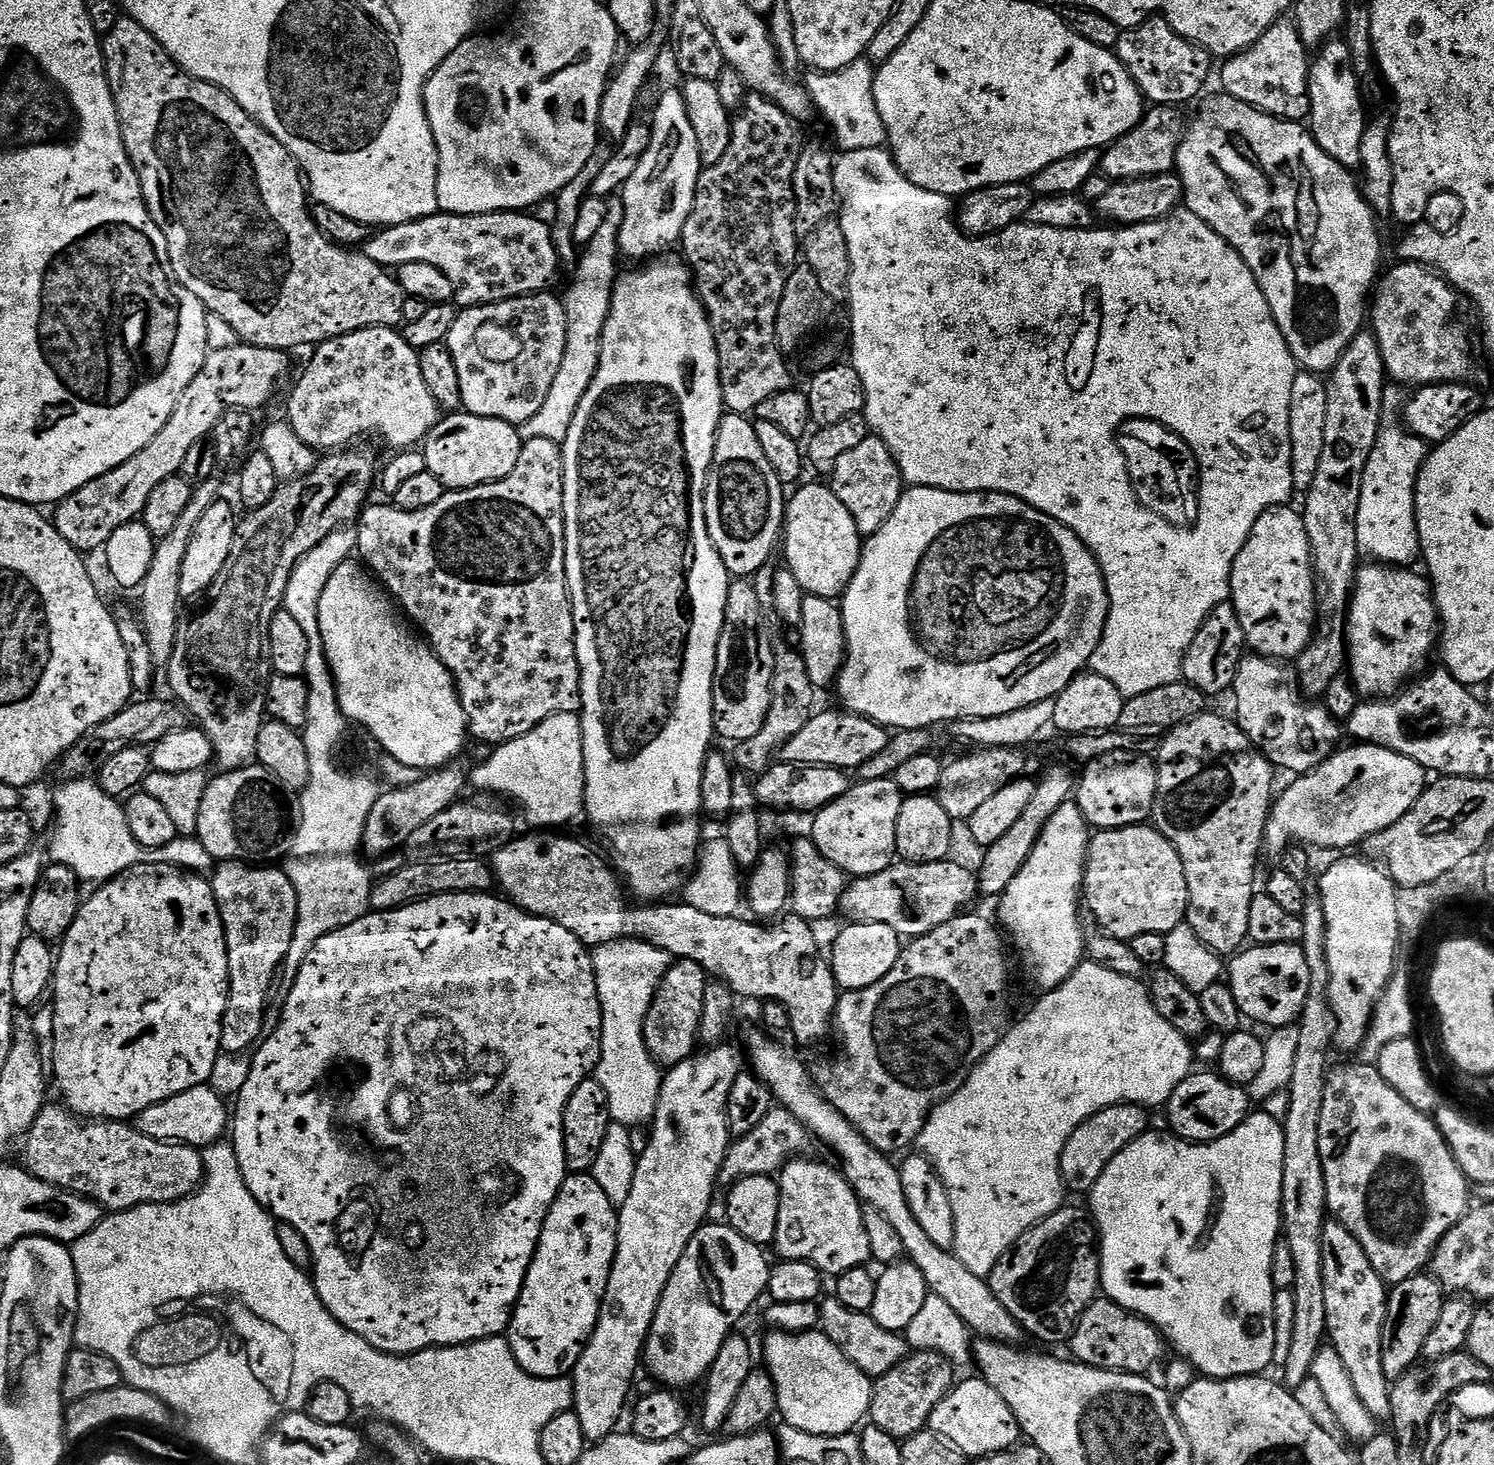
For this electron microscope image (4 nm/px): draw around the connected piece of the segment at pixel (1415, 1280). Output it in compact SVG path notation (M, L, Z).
M1431 1274L1406 1278L1406 1282L1395 1285L1389 1291L1386 1322L1382 1330L1382 1370L1389 1382L1406 1374L1424 1356L1426 1338L1430 1338L1430 1330L1434 1330L1445 1303L1446 1290Z

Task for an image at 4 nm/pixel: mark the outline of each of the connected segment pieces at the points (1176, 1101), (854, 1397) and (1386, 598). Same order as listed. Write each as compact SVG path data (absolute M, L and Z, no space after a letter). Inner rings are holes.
M1193 1071L1177 1086L1168 1100L1167 1127L1182 1140L1191 1140L1194 1144L1208 1144L1211 1140L1230 1134L1250 1115L1249 1093L1241 1085L1232 1084L1215 1071L1212 1072Z
M774 1330L768 1335L764 1344L764 1364L774 1378L777 1411L787 1427L815 1436L844 1436L865 1423L863 1420L868 1416L872 1401L873 1381L858 1366L854 1366L854 1362L850 1362L850 1358L846 1358L846 1354L842 1354L842 1350L838 1350L838 1346L834 1346L823 1331L794 1333Z
M1375 562L1365 563L1357 571L1356 582L1352 589L1352 602L1348 606L1346 668L1350 673L1352 685L1356 687L1361 697L1395 696L1413 677L1425 671L1424 663L1427 662L1428 655L1437 651L1441 627L1440 613L1436 611L1436 597L1432 594L1429 577L1424 574L1419 576L1412 571L1416 570L1411 567L1398 568Z

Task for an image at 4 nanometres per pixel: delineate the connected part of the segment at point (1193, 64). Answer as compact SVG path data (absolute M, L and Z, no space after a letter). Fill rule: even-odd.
M1159 14L1144 20L1136 28L1121 31L1114 51L1122 66L1128 68L1145 101L1152 106L1184 106L1203 90L1208 75L1214 72L1214 60L1209 52L1178 35Z

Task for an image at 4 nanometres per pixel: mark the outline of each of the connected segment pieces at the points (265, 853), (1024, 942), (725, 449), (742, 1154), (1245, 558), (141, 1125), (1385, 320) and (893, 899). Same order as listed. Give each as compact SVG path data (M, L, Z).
M257 762L219 774L205 783L195 839L206 846L216 862L268 866L283 861L292 849L298 823L298 808L289 790L270 769Z
M1075 802L1063 804L1054 813L1054 818L1046 822L1046 830L1042 830L1030 858L1026 858L1026 866L1018 870L1018 878L1014 878L1014 882L1010 882L1010 886L1006 886L1006 890L998 898L1001 920L999 923L1011 947L1013 944L1020 951L1020 956L1024 959L1025 974L1040 987L1041 993L1050 992L1062 982L1066 982L1086 956L1086 932L1083 927L1080 929L1079 916L1080 908L1082 912L1084 862L1088 859L1089 839L1090 829L1080 813L1080 807Z
M726 414L720 419L714 442L714 458L704 487L704 518L706 530L714 550L722 558L726 570L736 578L755 577L756 571L773 558L772 551L777 551L782 540L784 509L786 507L786 488L780 483L774 466L762 451L758 443L755 423L744 414Z
M773 1106L750 1130L750 1134L733 1139L728 1145L728 1153L720 1167L719 1183L724 1186L731 1186L738 1183L742 1178L751 1176L775 1177L793 1158L800 1158L805 1155L808 1148L810 1133L785 1108Z
M1292 506L1267 508L1262 518L1254 522L1246 546L1242 546L1238 558L1234 558L1230 586L1230 602L1238 614L1238 622L1242 622L1245 645L1255 655L1277 662L1292 662L1304 653L1316 626L1316 577L1312 571L1310 538L1306 538L1304 517L1297 509L1295 512Z
M199 1084L182 1094L174 1094L174 1098L166 1098L166 1102L142 1110L135 1117L134 1126L155 1140L170 1140L201 1150L221 1143L225 1139L224 1131L230 1128L230 1108L224 1105L223 1098L214 1089L208 1087L212 1086Z
M1396 262L1386 272L1374 288L1370 330L1378 338L1387 379L1400 386L1467 381L1472 372L1472 331L1478 328L1473 305L1439 272L1423 264Z
M955 859L939 860L929 864L905 864L893 862L886 870L882 870L873 876L855 877L845 887L840 899L839 911L844 912L845 921L853 924L881 924L890 926L890 930L897 932L901 938L915 938L930 934L938 926L950 922L956 916L965 911L964 908L972 899L978 896L978 880L968 868L955 864Z

